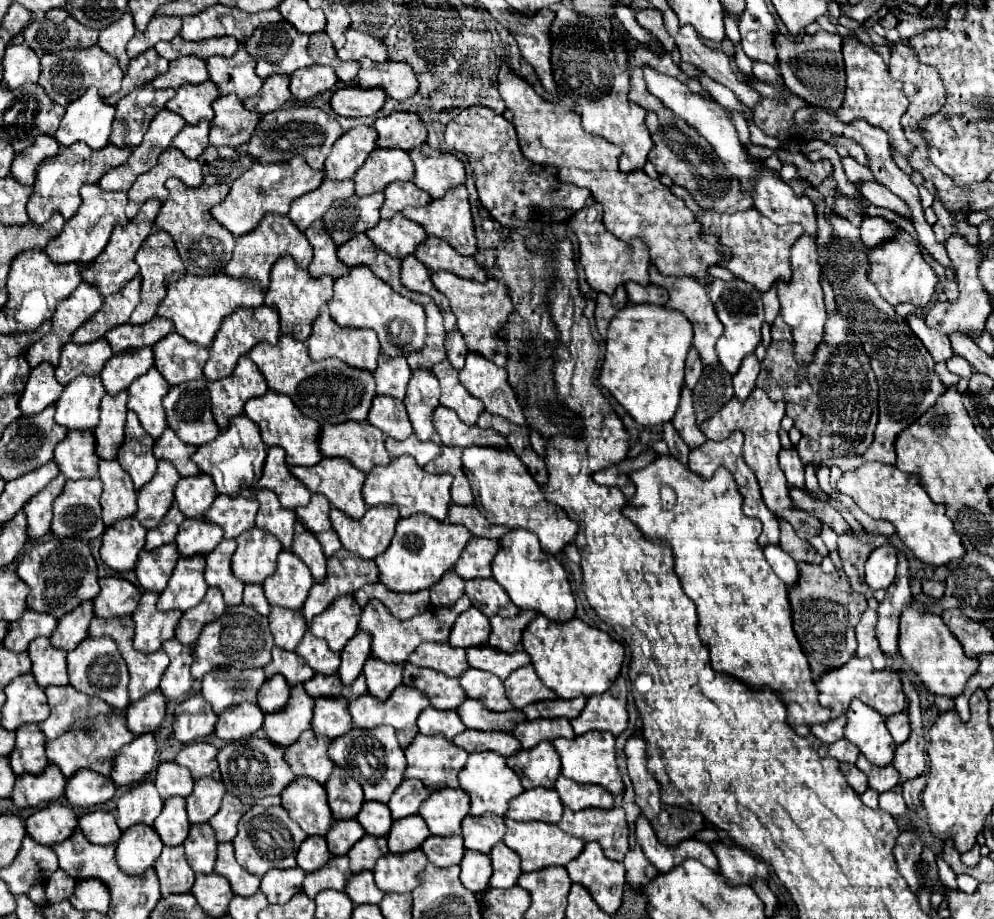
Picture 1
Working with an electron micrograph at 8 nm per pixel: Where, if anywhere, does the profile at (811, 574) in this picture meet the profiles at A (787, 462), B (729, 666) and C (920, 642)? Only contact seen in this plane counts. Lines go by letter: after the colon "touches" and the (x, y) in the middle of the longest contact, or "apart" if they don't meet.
A: apart
B: touches (797, 637)
C: apart

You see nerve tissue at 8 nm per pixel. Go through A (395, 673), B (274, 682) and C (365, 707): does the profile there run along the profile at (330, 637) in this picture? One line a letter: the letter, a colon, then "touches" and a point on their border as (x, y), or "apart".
A: apart
B: apart
C: apart

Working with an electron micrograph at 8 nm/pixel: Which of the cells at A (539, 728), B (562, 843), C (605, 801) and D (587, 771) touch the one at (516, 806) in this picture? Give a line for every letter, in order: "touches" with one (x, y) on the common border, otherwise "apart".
A: apart
B: touches (531, 820)
C: touches (559, 797)
D: apart

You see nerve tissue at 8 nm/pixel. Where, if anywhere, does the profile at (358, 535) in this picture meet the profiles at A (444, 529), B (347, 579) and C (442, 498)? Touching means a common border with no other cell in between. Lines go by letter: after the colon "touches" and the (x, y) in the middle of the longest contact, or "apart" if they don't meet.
A: touches (391, 539)
B: touches (357, 554)
C: touches (387, 504)

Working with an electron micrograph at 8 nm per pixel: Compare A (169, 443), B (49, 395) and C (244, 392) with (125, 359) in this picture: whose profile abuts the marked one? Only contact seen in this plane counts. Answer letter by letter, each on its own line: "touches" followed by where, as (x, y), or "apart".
A: apart
B: apart
C: apart

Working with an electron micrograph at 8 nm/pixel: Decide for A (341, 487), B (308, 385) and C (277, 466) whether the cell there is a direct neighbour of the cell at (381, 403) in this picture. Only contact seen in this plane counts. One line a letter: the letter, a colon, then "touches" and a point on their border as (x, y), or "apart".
A: apart
B: touches (370, 406)
C: apart

